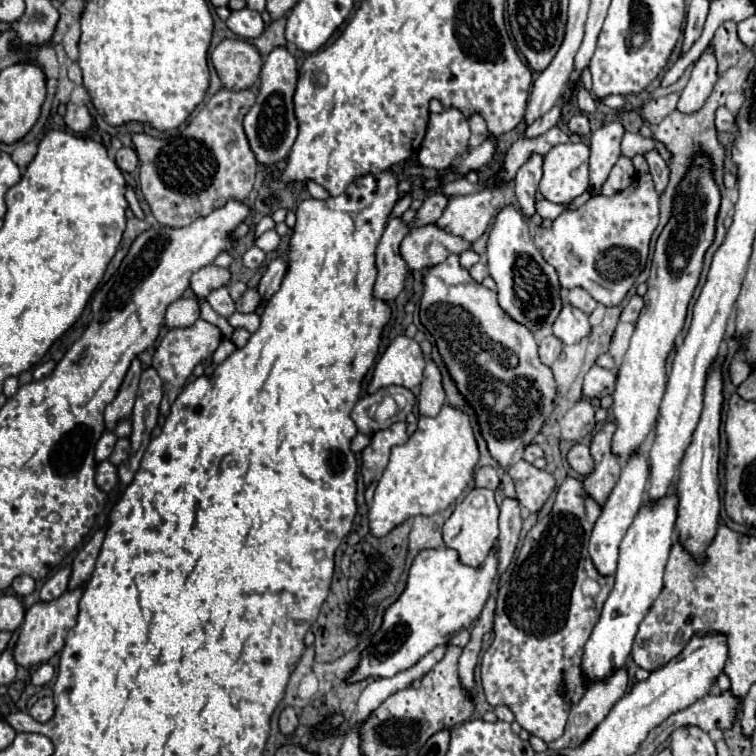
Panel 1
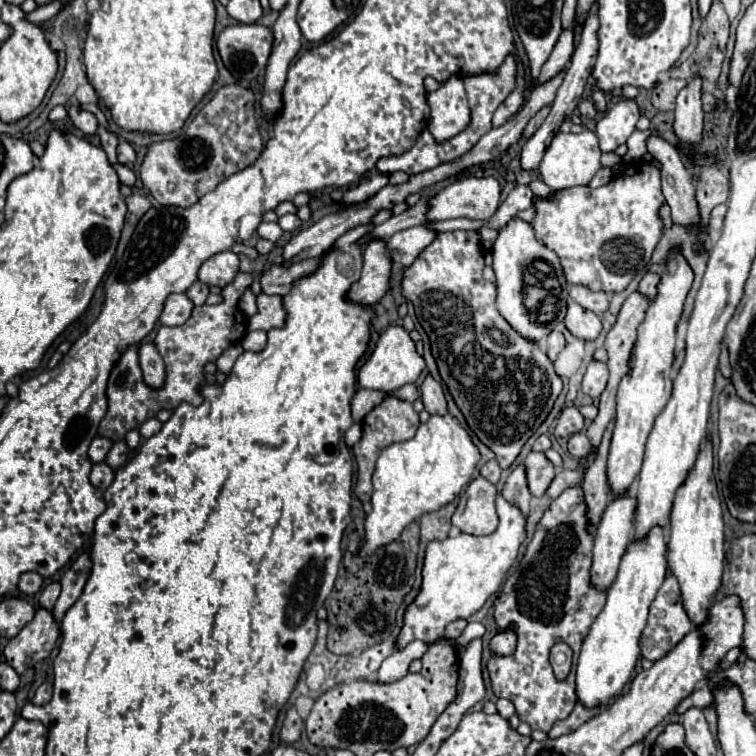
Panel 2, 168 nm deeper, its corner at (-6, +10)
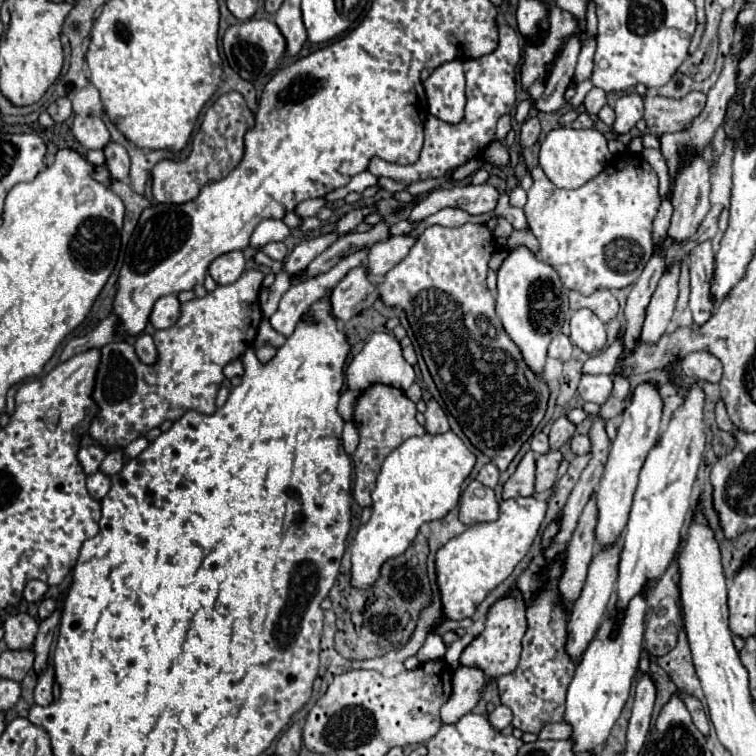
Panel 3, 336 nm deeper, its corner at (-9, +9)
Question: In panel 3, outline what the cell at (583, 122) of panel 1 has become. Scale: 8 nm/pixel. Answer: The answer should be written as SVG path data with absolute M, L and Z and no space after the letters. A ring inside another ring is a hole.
M593 87L593 89L587 93L583 105L585 105L585 111L587 111L589 115L597 115L599 109L605 105L605 93L603 93L601 89Z

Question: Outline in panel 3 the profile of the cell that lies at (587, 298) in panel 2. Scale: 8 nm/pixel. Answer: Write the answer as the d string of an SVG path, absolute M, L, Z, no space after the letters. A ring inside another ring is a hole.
M599 289L593 295L581 295L577 291L571 291L569 293L569 303L571 303L573 311L575 309L583 309L583 307L591 309L603 323L611 321L617 315L617 311L619 311L617 299L607 289Z

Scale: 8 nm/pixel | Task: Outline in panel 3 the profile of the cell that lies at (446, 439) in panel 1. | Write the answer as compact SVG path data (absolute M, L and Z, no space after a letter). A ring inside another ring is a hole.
M453 431L411 437L391 451L377 475L377 485L371 495L373 515L365 525L361 525L351 543L353 587L365 589L373 585L377 581L381 563L405 553L423 523L445 517L457 505L461 485L473 467L475 455Z

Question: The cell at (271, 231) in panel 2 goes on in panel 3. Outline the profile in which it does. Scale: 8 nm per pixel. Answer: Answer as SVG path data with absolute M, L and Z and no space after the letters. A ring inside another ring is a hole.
M263 219L253 233L255 235L251 237L251 247L261 249L271 241L283 241L289 235L289 227L279 219Z

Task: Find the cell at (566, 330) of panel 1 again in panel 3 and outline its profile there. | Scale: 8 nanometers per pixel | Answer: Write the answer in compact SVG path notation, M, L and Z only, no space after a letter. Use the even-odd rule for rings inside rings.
M577 309L571 315L571 341L573 345L581 347L585 353L597 353L603 349L607 337L605 337L605 325L593 311L589 309Z

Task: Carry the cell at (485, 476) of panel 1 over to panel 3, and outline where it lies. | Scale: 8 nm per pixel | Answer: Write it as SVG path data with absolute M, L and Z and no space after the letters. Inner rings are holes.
M487 463L487 465L479 471L477 481L481 481L483 485L487 485L487 487L493 489L493 487L497 485L497 481L499 481L499 469L497 469L497 465L495 465L495 463Z

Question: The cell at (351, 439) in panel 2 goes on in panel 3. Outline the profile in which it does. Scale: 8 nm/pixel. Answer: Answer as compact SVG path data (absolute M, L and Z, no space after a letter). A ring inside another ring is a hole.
M347 421L347 423L345 423L341 443L343 443L343 447L345 447L345 453L347 453L347 455L351 455L351 453L357 449L357 443L359 443L359 433L357 433L357 429L355 429L353 421Z

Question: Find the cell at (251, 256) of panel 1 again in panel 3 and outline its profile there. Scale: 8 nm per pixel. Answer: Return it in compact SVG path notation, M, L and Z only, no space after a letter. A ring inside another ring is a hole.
M267 243L261 251L263 251L265 255L269 255L271 259L275 259L275 261L283 261L285 255L287 255L285 243Z

